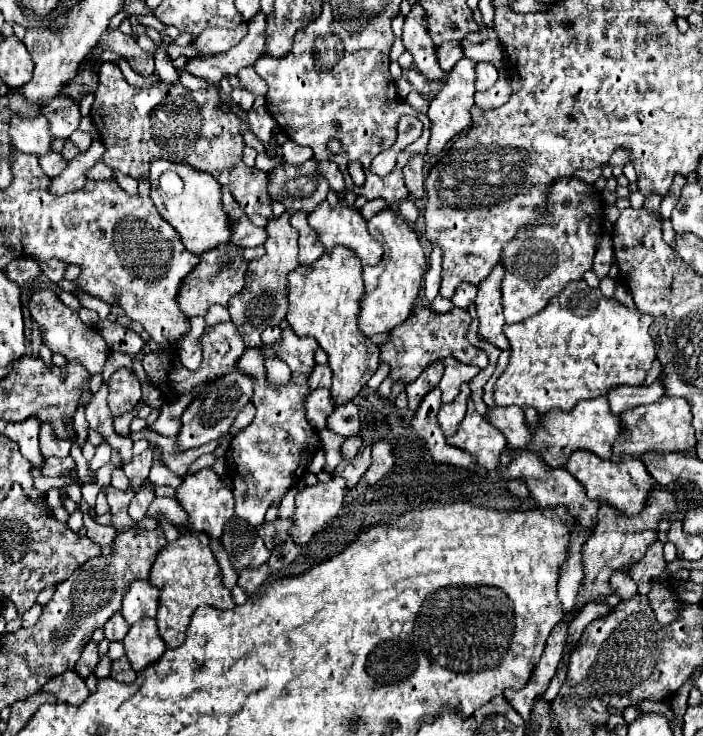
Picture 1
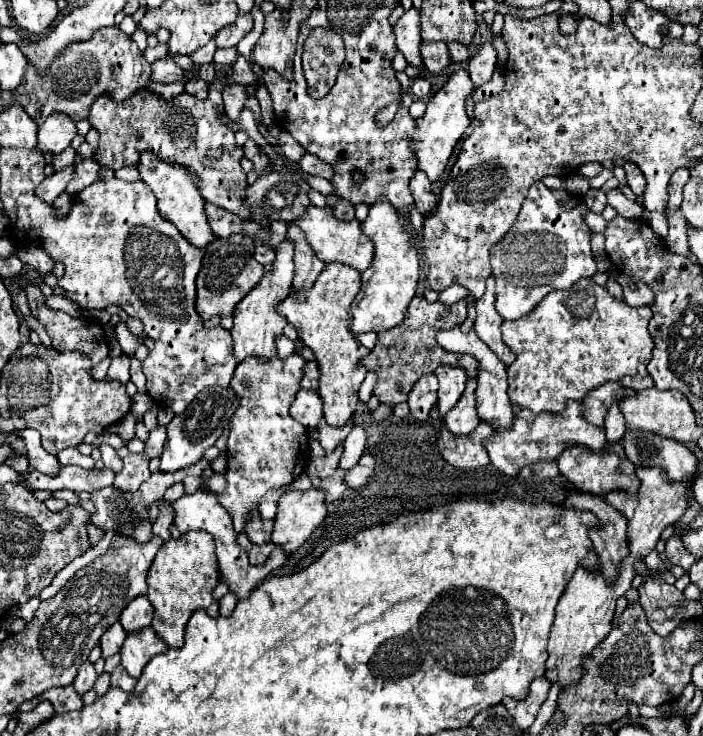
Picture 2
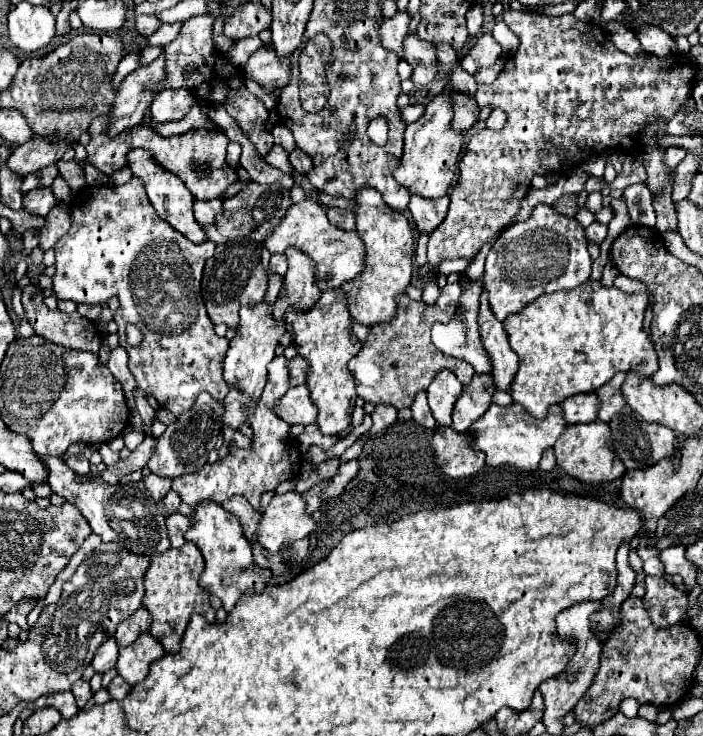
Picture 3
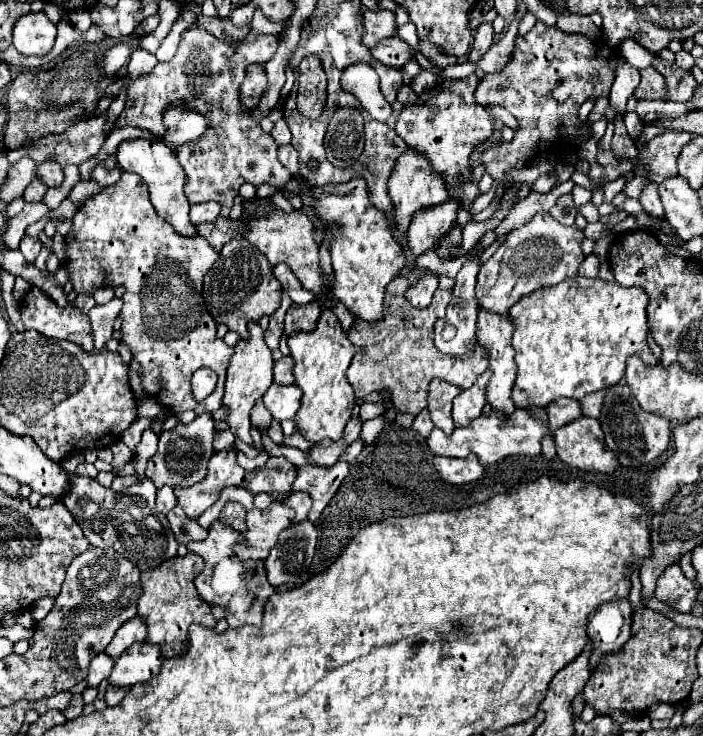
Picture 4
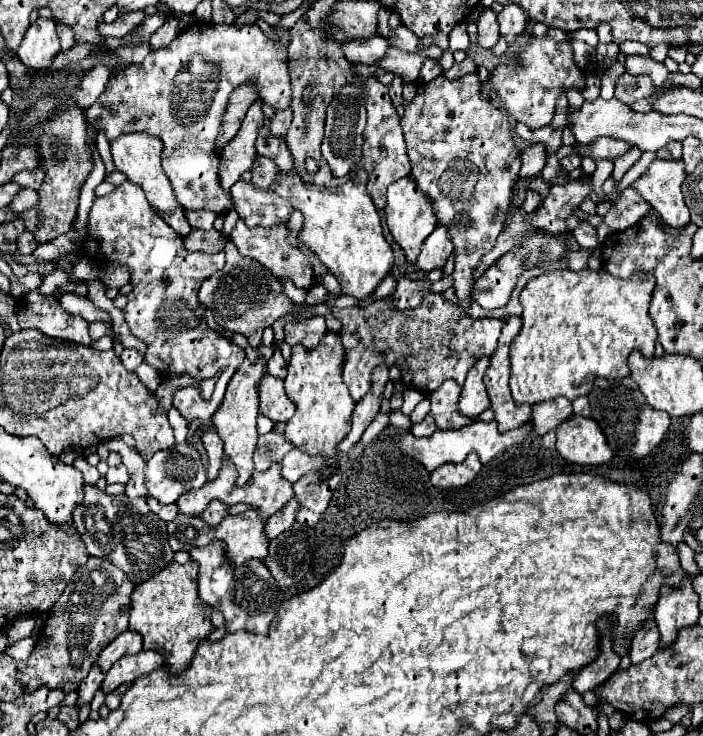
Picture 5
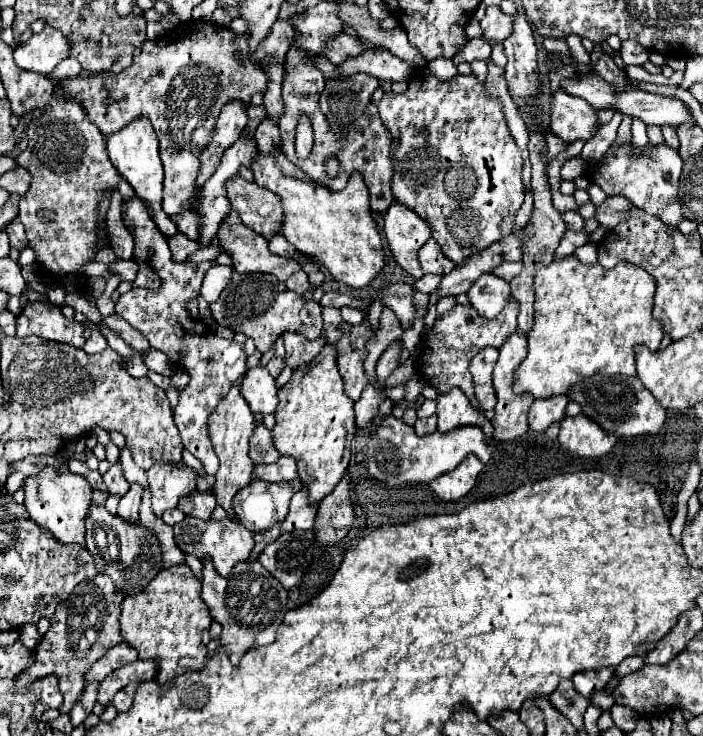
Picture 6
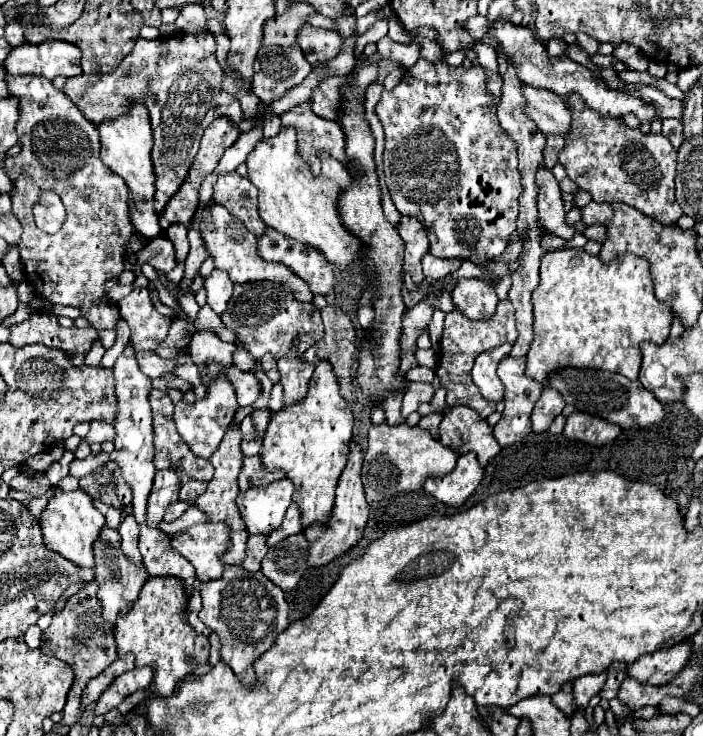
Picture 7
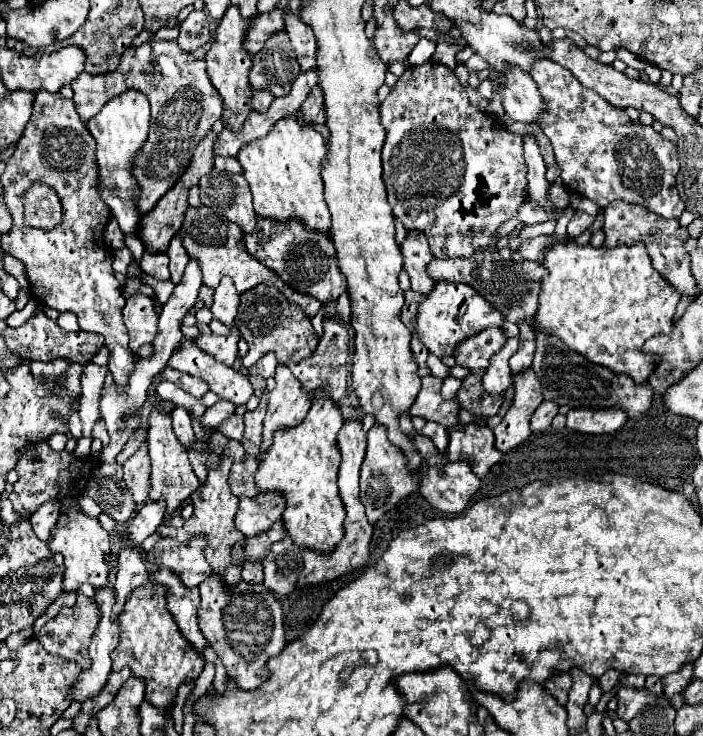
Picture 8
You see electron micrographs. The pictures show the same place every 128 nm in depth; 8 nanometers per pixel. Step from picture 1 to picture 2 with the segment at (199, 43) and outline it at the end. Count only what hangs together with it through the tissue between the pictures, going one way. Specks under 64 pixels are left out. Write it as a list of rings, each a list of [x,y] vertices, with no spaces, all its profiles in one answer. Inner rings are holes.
[[[250,14],[238,16],[232,26],[222,28],[222,30],[214,36],[216,48],[232,48],[232,46],[236,46],[250,30],[252,30],[252,16],[250,16]]]

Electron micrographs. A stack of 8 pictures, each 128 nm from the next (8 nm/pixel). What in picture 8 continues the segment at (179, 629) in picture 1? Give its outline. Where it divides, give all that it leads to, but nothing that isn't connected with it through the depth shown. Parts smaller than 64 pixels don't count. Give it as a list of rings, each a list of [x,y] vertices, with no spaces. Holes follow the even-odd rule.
[[[150,582],[132,590],[124,612],[118,616],[122,636],[116,650],[112,652],[112,670],[130,666],[134,676],[146,680],[146,700],[160,710],[164,710],[176,698],[178,686],[186,678],[198,678],[204,668],[202,654],[196,652],[196,648],[178,630],[168,610],[166,596],[168,588],[158,582]]]

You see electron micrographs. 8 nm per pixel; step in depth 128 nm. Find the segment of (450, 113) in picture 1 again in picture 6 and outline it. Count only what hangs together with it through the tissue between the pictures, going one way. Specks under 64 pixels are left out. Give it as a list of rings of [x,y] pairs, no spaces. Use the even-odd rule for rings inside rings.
[[[396,200],[384,214],[384,232],[396,262],[414,278],[422,278],[418,250],[428,242],[430,226]]]

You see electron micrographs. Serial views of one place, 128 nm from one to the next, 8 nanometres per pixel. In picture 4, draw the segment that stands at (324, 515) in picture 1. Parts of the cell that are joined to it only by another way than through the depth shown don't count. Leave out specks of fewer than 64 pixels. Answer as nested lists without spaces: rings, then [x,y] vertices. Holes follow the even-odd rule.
[[[272,504],[266,510],[250,510],[246,516],[248,532],[246,532],[246,542],[234,546],[234,552],[238,554],[240,560],[266,560],[268,550],[276,544],[278,534],[284,532],[294,522],[296,512],[286,506],[286,504]]]

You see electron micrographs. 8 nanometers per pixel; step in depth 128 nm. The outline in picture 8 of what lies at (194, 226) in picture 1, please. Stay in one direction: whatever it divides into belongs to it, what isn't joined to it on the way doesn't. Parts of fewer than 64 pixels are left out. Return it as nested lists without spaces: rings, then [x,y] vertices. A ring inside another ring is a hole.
[[[128,90],[120,96],[114,96],[104,104],[104,108],[88,120],[88,130],[96,140],[96,160],[100,168],[100,192],[102,200],[110,206],[112,216],[118,220],[120,230],[126,236],[138,236],[142,214],[136,208],[136,196],[140,196],[140,184],[132,176],[132,160],[136,160],[136,152],[144,146],[150,128],[150,104],[144,94],[136,90]]]

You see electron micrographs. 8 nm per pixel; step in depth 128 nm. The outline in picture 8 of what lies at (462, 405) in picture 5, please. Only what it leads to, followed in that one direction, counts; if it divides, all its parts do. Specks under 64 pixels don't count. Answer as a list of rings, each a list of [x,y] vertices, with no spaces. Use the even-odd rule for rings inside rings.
[[[508,338],[506,344],[496,352],[496,356],[492,356],[492,360],[488,362],[488,368],[482,374],[484,392],[492,396],[500,396],[508,390],[508,386],[512,384],[508,360],[516,350],[518,350],[518,338]]]

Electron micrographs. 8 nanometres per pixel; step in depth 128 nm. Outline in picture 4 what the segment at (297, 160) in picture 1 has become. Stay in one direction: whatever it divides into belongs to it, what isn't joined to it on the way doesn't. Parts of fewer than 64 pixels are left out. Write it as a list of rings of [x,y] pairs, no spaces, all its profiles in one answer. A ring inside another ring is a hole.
[[[278,120],[274,124],[274,130],[272,130],[272,138],[278,142],[278,144],[290,144],[292,136],[290,136],[290,128],[286,124],[286,120]]]

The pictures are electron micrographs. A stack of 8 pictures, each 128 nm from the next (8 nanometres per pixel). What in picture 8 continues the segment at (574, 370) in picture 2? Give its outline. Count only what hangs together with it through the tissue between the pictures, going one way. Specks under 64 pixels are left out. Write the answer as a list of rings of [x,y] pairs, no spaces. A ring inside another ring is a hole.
[[[560,242],[552,246],[542,264],[548,274],[542,278],[538,310],[534,314],[538,332],[554,334],[564,344],[568,344],[568,348],[580,352],[586,360],[592,360],[594,364],[600,364],[604,368],[612,368],[612,372],[624,372],[626,376],[632,376],[636,384],[644,384],[658,358],[644,352],[642,344],[652,336],[672,334],[672,318],[680,300],[680,294],[670,288],[670,284],[658,272],[654,272],[644,244],[618,246],[614,250],[608,250],[578,246],[574,242]]]

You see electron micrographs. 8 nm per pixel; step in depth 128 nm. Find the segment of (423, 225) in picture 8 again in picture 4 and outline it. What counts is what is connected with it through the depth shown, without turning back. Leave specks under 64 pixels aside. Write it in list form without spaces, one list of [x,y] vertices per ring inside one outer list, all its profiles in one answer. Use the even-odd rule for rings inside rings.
[[[474,74],[460,80],[444,78],[440,84],[442,90],[432,100],[404,104],[396,122],[396,132],[406,140],[410,148],[430,158],[432,168],[446,176],[450,196],[456,196],[468,206],[472,198],[478,196],[478,186],[464,180],[464,176],[470,176],[472,172],[470,154],[480,142],[486,142],[490,138],[494,130],[494,120],[488,110],[474,100],[474,90],[478,86],[478,78]],[[472,256],[462,270],[456,274],[456,286],[454,286],[454,294],[452,300],[448,304],[446,316],[434,324],[434,344],[442,354],[452,354],[452,356],[462,356],[466,352],[474,350],[476,344],[476,314],[478,314],[478,302],[474,296],[474,288],[476,288],[476,274],[478,274],[478,260],[476,256]]]

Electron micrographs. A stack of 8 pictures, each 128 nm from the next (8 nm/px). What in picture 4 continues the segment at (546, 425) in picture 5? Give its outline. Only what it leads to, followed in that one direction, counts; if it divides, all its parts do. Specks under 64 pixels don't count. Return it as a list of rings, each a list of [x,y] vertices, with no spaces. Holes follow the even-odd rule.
[[[560,398],[552,404],[548,404],[548,424],[550,424],[550,432],[556,432],[560,426],[576,420],[576,418],[582,418],[582,408],[580,408],[580,402],[578,400],[572,400],[572,398]]]

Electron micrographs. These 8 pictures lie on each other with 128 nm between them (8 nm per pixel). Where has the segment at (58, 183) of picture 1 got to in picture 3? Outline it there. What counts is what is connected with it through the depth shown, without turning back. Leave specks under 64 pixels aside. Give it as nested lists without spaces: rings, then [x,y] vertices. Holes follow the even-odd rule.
[[[46,186],[34,188],[24,196],[24,208],[28,208],[28,212],[32,212],[34,216],[46,216],[56,202],[58,200],[56,200],[50,186],[48,188]]]

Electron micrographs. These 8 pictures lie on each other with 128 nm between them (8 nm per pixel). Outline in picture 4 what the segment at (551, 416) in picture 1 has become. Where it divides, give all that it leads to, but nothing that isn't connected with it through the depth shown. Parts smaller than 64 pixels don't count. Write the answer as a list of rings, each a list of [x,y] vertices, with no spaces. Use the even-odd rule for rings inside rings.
[[[532,408],[530,412],[536,412],[536,414],[514,414],[514,412],[502,414],[502,412],[492,410],[488,416],[476,418],[466,428],[454,428],[454,432],[450,436],[446,436],[442,430],[434,428],[426,442],[436,456],[464,458],[468,454],[476,454],[480,458],[482,466],[490,466],[508,456],[536,458],[542,454],[542,438],[550,432],[548,414],[546,414],[546,408]]]

